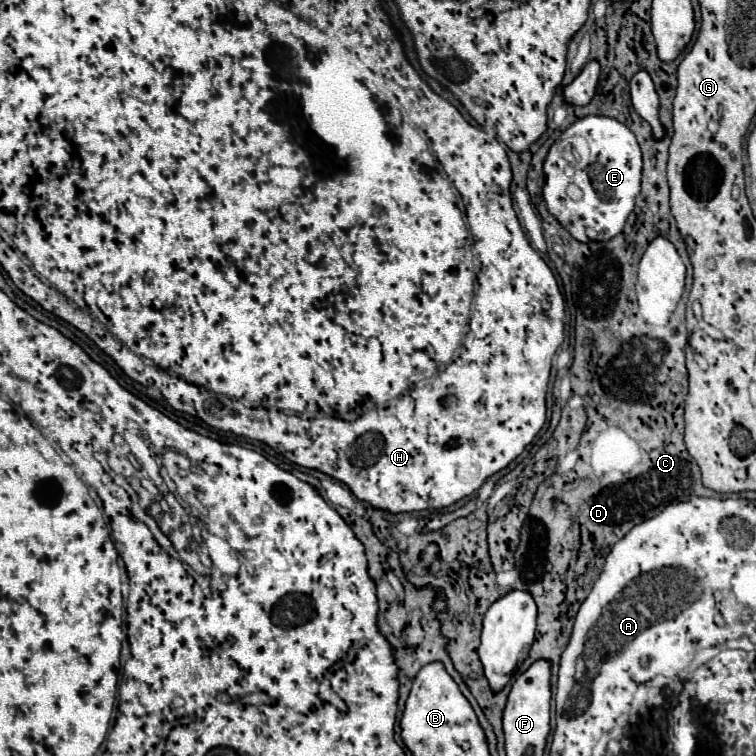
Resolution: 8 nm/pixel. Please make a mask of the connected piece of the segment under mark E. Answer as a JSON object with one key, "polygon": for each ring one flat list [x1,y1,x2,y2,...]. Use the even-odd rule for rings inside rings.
{"polygon":[[584,116,568,126,562,136,582,136,590,146,590,164,584,170,576,170,574,176,566,174,564,158,552,150,544,162,546,182,542,186,548,212,578,240,578,242,604,242,622,232,628,214,634,210,634,198,640,192,640,174,643,158,636,136,618,120,610,116],[568,184,576,184,582,190,580,200,572,200,566,194]]}

